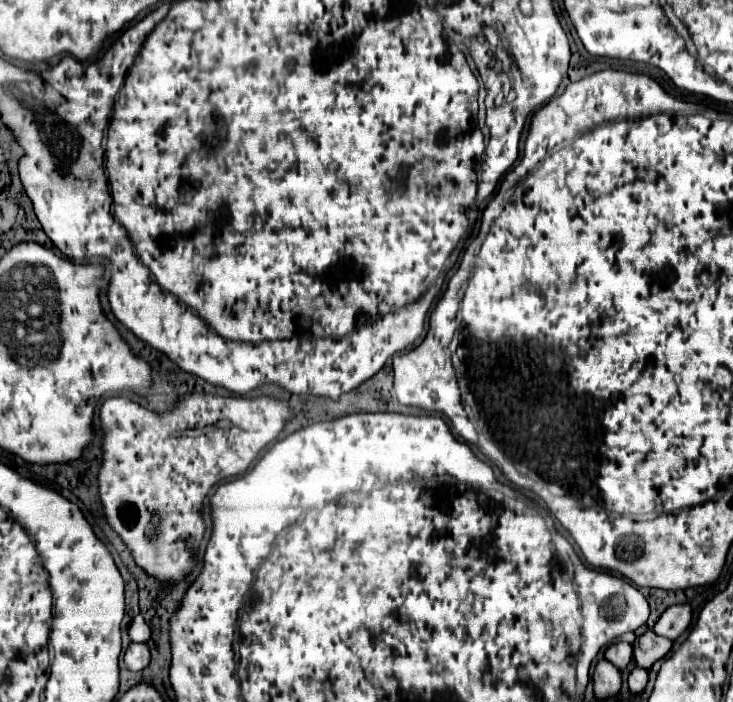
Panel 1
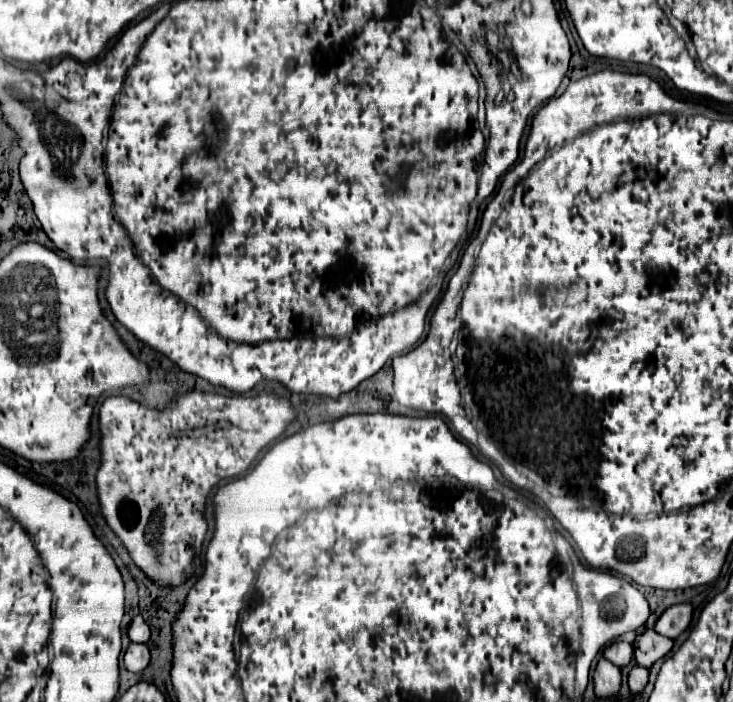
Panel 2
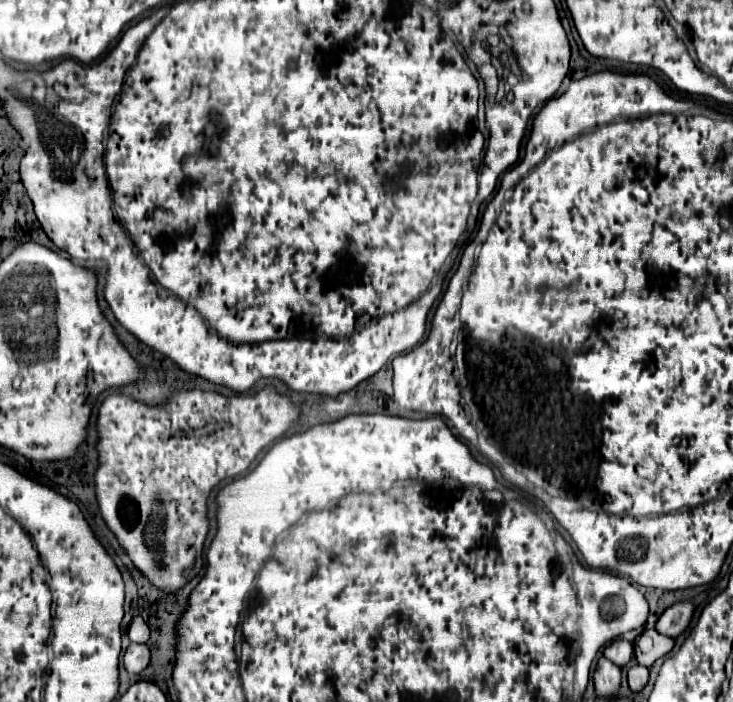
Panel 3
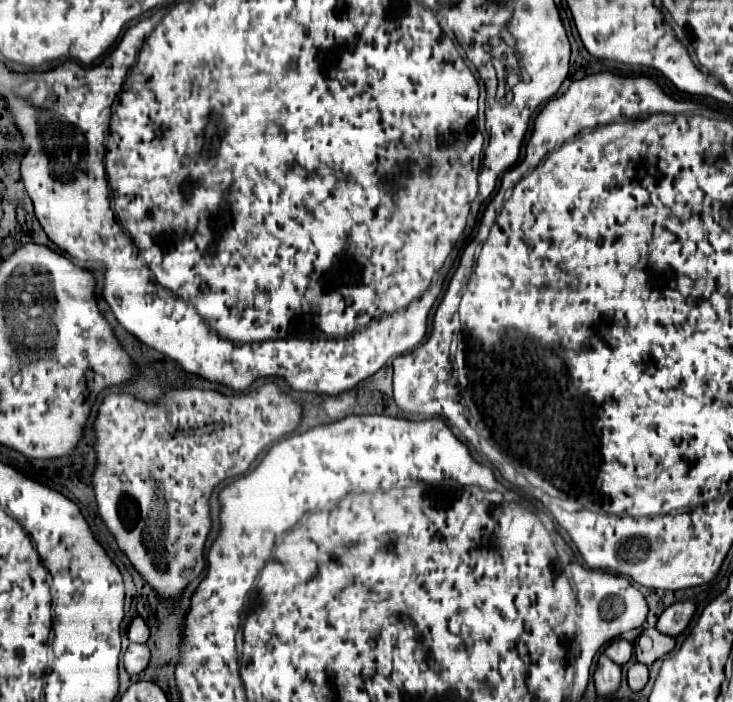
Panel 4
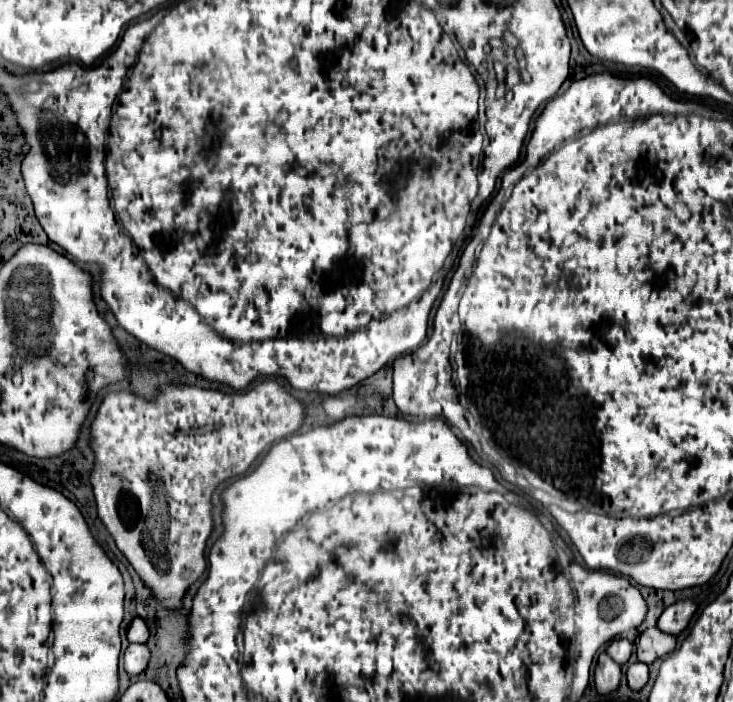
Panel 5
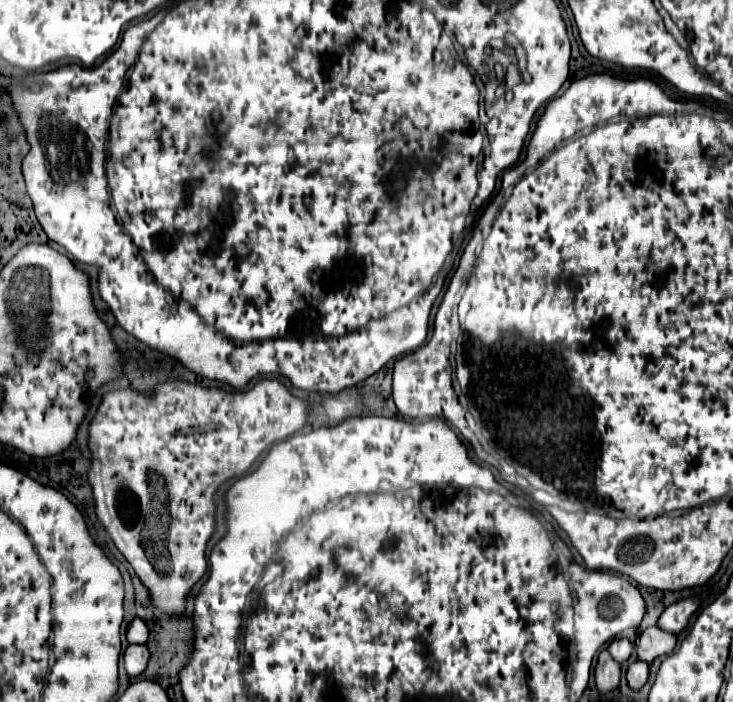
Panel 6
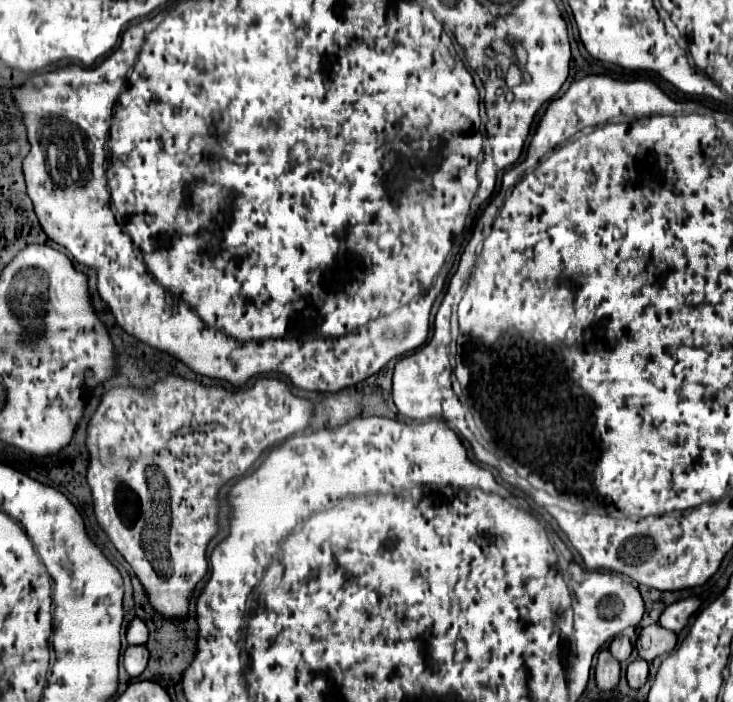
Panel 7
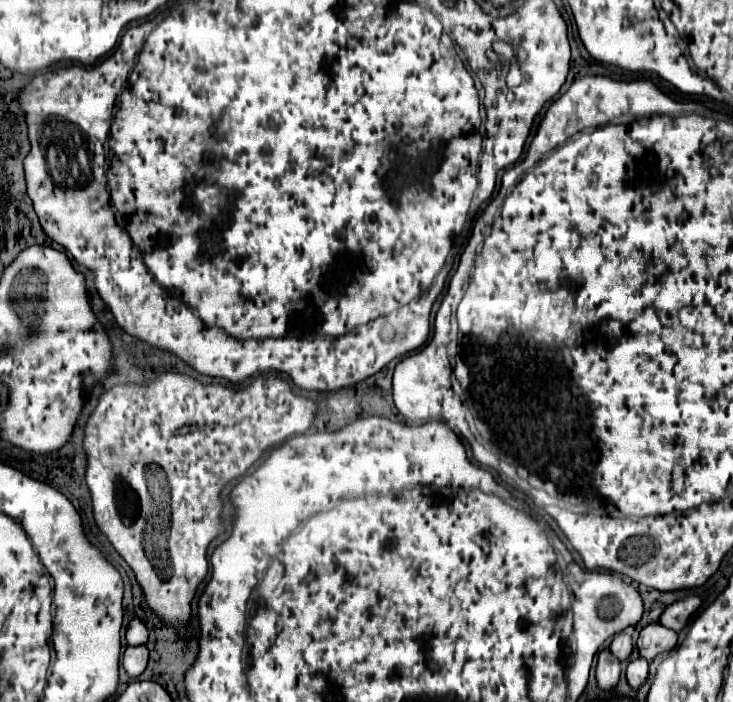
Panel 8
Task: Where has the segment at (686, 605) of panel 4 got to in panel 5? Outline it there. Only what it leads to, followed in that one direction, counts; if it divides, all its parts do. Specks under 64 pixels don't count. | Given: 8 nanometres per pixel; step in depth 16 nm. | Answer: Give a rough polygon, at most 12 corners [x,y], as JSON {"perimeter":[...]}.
{"perimeter":[[692,600],[668,606],[658,628],[678,636],[696,612]]}

